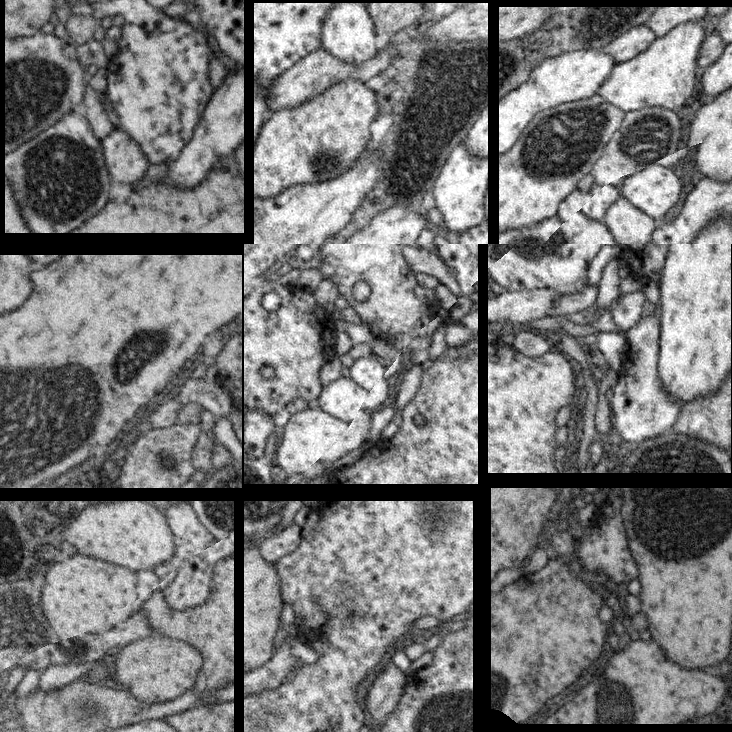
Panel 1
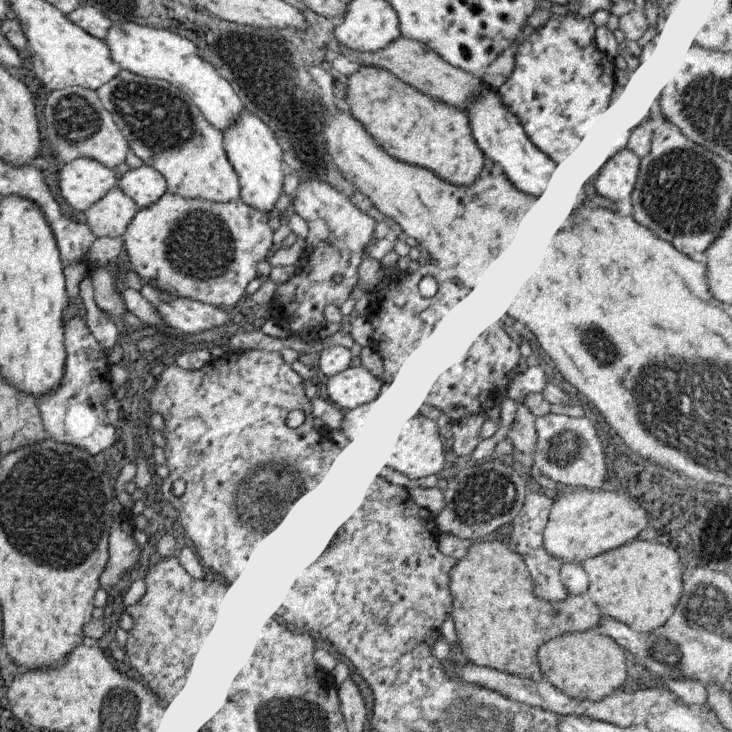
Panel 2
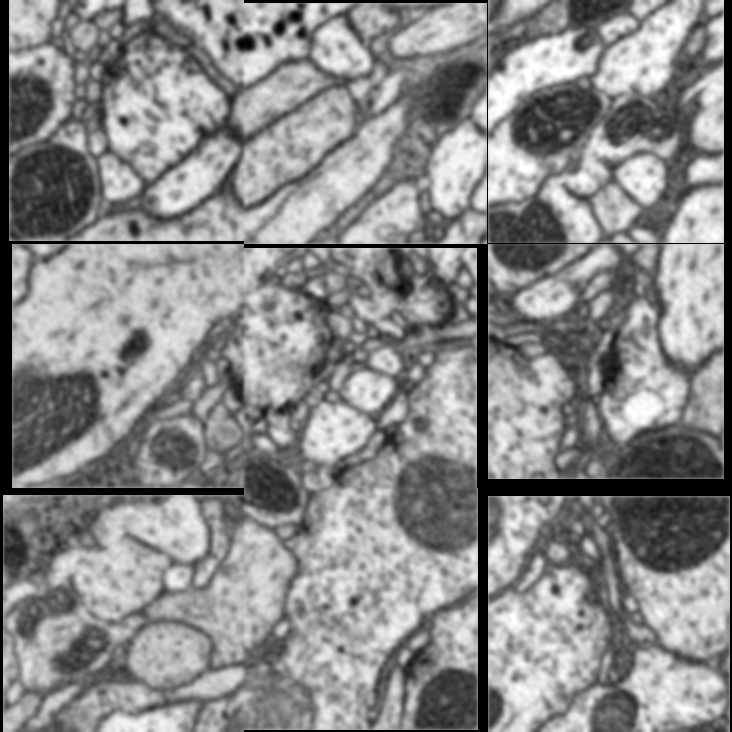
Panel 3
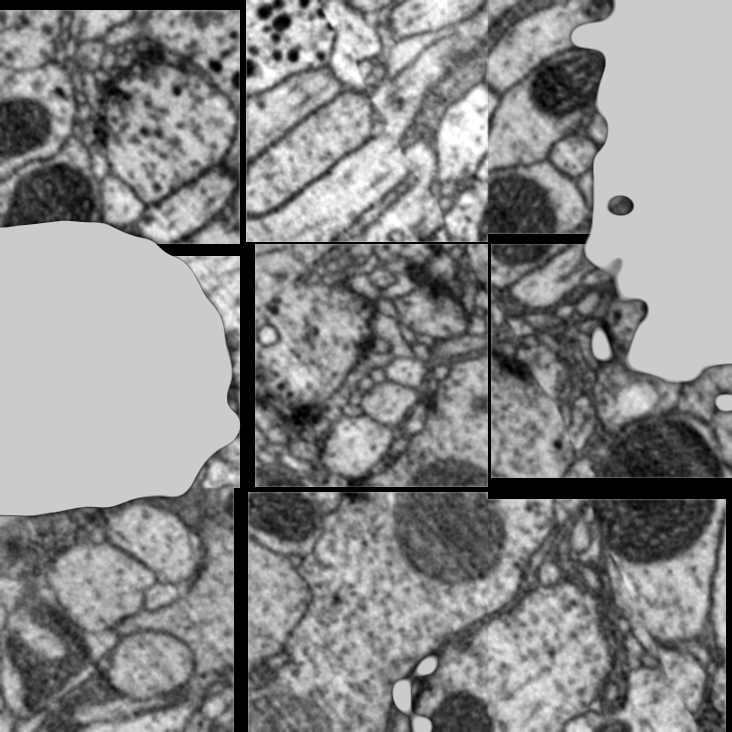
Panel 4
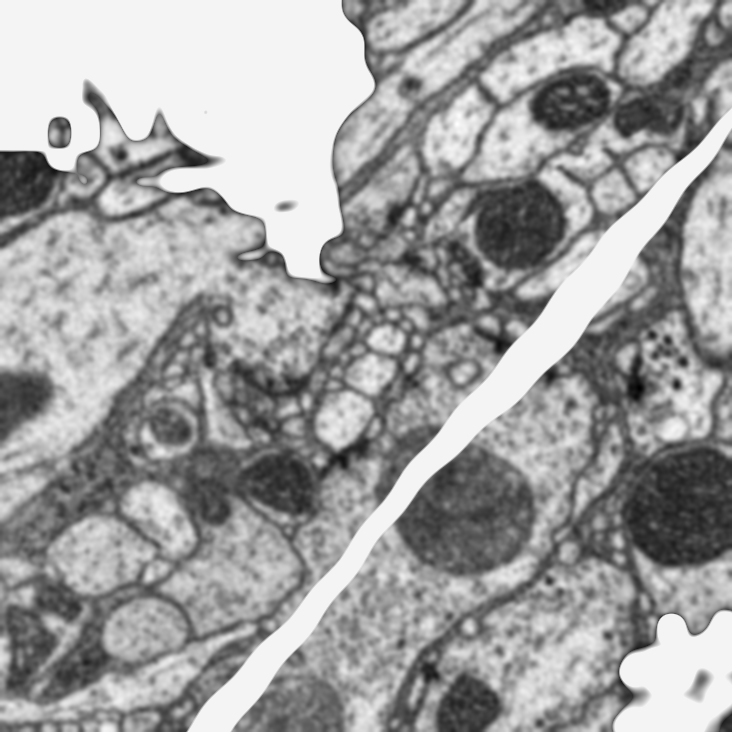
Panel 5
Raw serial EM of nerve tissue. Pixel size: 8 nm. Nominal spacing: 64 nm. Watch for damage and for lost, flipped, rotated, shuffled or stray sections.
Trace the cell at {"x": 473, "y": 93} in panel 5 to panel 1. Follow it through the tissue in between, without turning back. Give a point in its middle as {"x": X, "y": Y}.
{"x": 460, "y": 196}

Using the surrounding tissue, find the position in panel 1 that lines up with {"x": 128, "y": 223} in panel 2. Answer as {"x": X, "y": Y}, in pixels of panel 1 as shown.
{"x": 612, "y": 229}

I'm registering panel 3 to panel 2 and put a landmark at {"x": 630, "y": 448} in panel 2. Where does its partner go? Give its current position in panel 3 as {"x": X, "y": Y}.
{"x": 108, "y": 450}

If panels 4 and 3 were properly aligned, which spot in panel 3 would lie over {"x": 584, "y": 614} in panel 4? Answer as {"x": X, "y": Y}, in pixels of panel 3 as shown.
{"x": 591, "y": 590}

